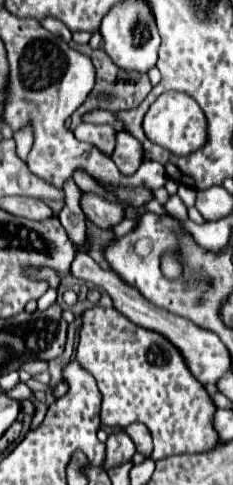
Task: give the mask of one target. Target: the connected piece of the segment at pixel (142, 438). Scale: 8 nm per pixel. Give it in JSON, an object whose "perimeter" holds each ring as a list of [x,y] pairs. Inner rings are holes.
{"perimeter":[[[129,425],[125,431],[133,439],[133,443],[137,445],[137,451],[141,451],[141,453],[145,453],[149,457],[151,455],[151,449],[153,449],[149,429],[145,425]]]}

